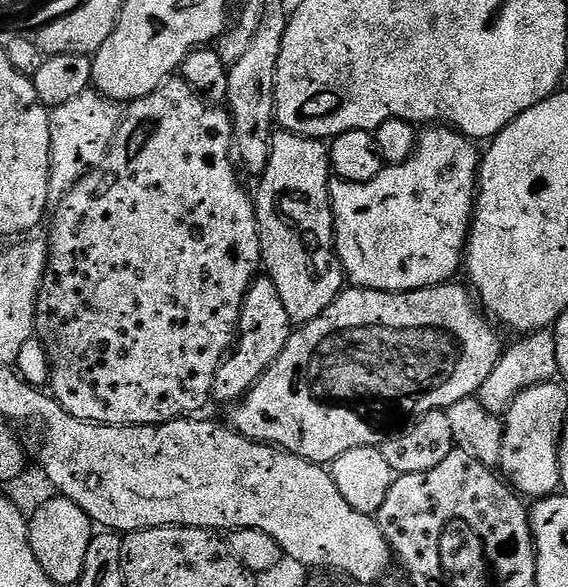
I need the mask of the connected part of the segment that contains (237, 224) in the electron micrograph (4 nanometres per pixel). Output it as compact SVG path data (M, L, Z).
M171 78L165 80L156 90L152 90L152 94L148 94L144 98L133 101L129 105L130 108L125 109L124 115L121 117L118 125L118 133L114 135L114 141L110 143L110 152L99 163L97 168L90 169L81 180L76 182L76 186L72 186L72 190L68 190L65 196L57 201L56 207L52 212L52 220L54 216L54 225L50 228L50 236L48 235L48 263L46 273L42 279L42 289L38 291L38 305L36 306L36 314L34 315L34 330L37 339L42 341L46 357L50 363L50 382L48 385L49 391L52 393L58 404L66 411L69 416L76 418L88 424L112 424L115 426L133 426L135 424L167 424L173 420L193 417L207 403L211 403L214 395L214 379L216 378L216 370L221 366L223 360L226 359L228 353L233 349L236 343L238 334L238 323L240 322L240 314L242 313L242 303L250 289L250 283L259 275L262 263L262 247L260 246L260 234L258 233L258 216L254 212L254 202L251 193L246 193L242 189L242 184L238 181L239 173L236 171L235 161L232 159L231 148L234 145L234 130L231 115L225 107L211 106L198 95L197 92L191 90L186 85L185 80L181 78Z

